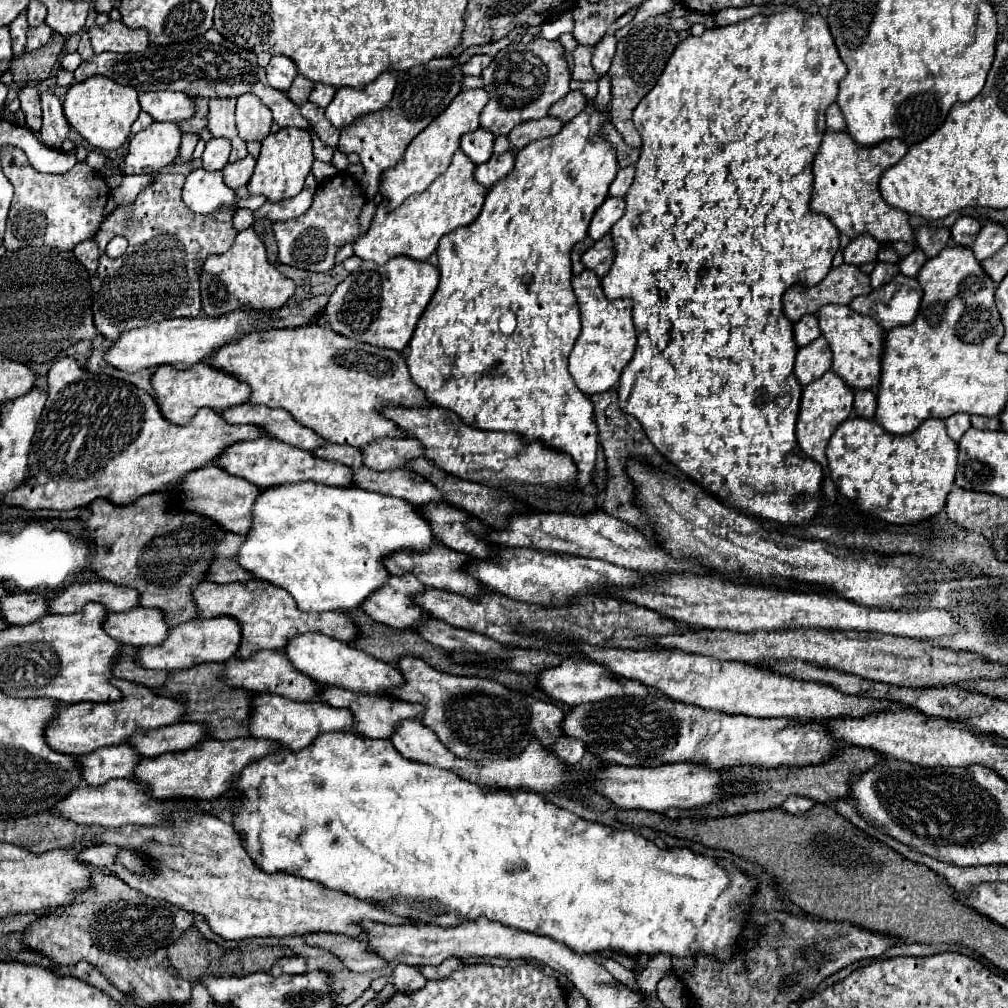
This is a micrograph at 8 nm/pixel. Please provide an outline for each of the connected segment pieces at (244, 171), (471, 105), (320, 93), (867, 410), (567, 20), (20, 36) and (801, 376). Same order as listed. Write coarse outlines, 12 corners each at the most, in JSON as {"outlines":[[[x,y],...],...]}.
{"outlines":[[[253,156],[221,170],[227,186],[247,186],[253,174]],[[463,90],[383,172],[389,212],[449,168],[489,96]],[[315,84],[309,100],[325,108],[335,96],[335,86]],[[873,390],[855,392],[855,416],[873,418],[877,396]],[[565,12],[541,26],[541,36],[557,40],[573,30],[573,16]],[[21,12],[11,24],[13,54],[25,54],[27,16]],[[823,336],[799,348],[795,376],[803,386],[831,368]]]}

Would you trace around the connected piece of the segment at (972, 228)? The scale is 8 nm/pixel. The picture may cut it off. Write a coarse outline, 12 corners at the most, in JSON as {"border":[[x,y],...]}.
{"border":[[971,216],[957,218],[951,236],[961,246],[975,242],[981,224]]}

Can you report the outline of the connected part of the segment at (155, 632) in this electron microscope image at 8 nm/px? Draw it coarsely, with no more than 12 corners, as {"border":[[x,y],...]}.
{"border":[[155,608],[111,612],[105,632],[121,644],[155,646],[169,628]]}

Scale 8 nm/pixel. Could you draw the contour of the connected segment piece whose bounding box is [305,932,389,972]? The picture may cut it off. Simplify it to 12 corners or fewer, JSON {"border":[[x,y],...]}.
{"border":[[307,934],[309,946],[339,956],[353,972],[383,970],[389,962],[343,934]]}

